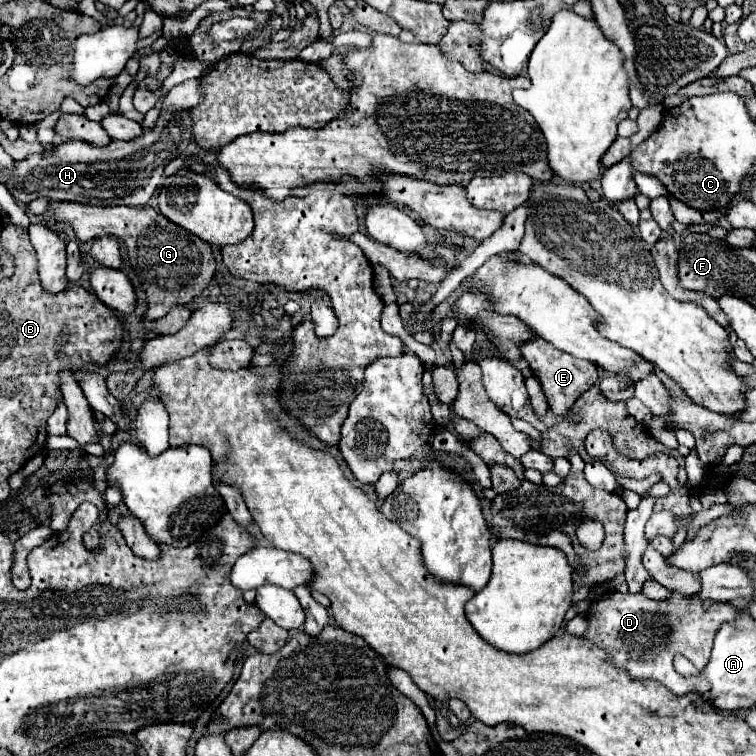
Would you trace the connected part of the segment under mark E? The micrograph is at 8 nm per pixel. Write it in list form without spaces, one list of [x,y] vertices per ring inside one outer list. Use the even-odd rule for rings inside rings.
[[[531,337],[531,339],[523,341],[519,345],[519,351],[521,351],[523,359],[527,361],[527,365],[531,367],[533,375],[537,377],[537,381],[541,383],[543,393],[547,397],[547,403],[549,403],[549,407],[551,407],[551,411],[555,415],[561,415],[561,417],[569,415],[569,409],[573,407],[577,397],[599,381],[597,365],[593,365],[591,361],[583,361],[583,359],[577,359],[577,357],[571,357],[569,353],[559,351],[557,347],[553,347],[551,343],[547,343],[541,337]]]

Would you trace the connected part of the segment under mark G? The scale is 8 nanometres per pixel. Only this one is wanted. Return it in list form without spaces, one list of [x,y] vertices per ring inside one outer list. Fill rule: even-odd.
[[[55,201],[55,219],[71,225],[79,241],[103,235],[117,237],[119,241],[129,239],[129,247],[126,244],[128,261],[147,295],[147,309],[143,315],[145,321],[163,317],[171,305],[187,305],[215,275],[215,257],[211,247],[197,235],[171,223],[153,207],[97,207],[73,201]]]

